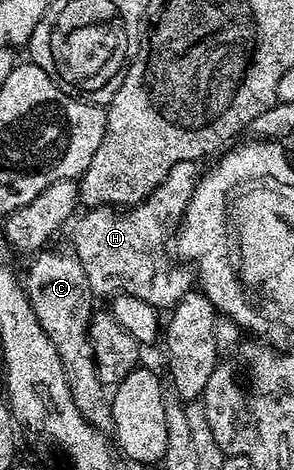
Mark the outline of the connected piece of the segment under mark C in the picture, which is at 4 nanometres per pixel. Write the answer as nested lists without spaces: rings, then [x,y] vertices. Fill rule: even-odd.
[[[43,249],[33,255],[34,263],[31,264],[26,278],[24,274],[26,294],[36,312],[36,320],[40,320],[40,328],[44,328],[48,340],[52,340],[60,356],[60,362],[64,364],[66,379],[76,400],[76,408],[80,408],[82,415],[97,430],[113,431],[111,395],[107,386],[100,380],[94,363],[94,350],[90,347],[90,318],[96,312],[95,292],[88,284],[88,276],[84,276],[80,260],[73,252],[61,254],[58,250],[50,249]]]

